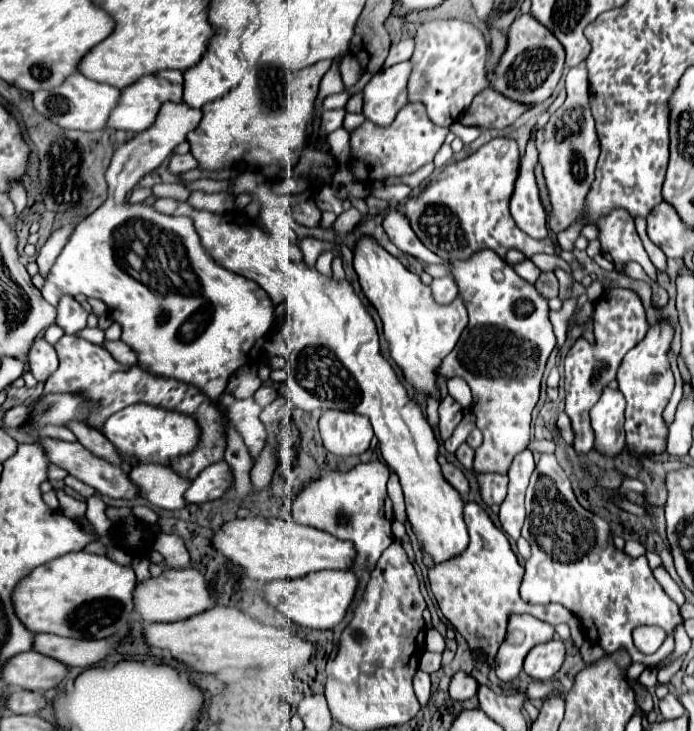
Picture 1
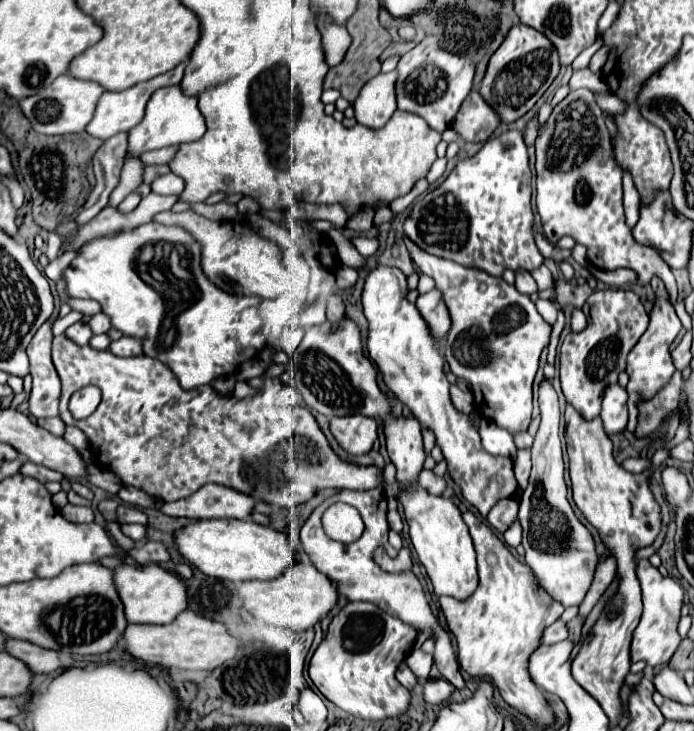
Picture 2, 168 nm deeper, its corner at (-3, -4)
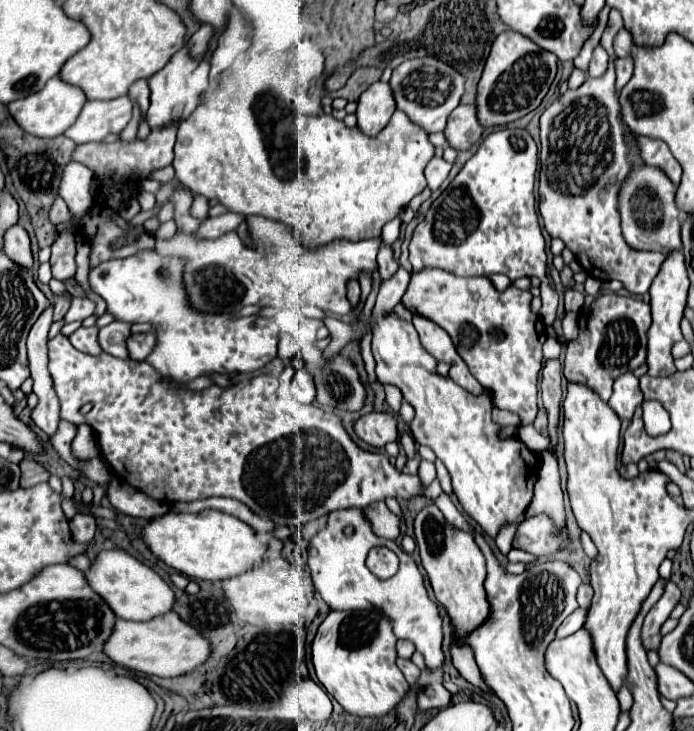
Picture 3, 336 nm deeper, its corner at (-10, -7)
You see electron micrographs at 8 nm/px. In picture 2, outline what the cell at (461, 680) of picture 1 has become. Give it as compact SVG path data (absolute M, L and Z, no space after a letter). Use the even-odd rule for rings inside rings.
M429 679L423 685L423 699L429 705L441 705L451 697L451 693L453 693L453 685L447 683L445 679Z

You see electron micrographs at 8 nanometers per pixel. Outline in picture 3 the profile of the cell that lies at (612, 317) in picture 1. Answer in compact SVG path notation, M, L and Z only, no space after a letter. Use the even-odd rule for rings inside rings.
M620 294L596 298L588 308L588 316L580 316L578 338L568 342L564 358L566 380L588 386L608 402L614 380L646 362L646 330L650 328L650 322L650 304L642 300Z

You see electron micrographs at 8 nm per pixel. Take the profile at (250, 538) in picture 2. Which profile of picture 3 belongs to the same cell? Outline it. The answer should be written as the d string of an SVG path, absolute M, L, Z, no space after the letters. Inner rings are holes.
M204 510L198 514L168 512L144 528L144 542L176 572L182 572L194 580L210 582L228 580L254 570L264 562L264 554L268 550L268 546L260 542L256 532L246 522L218 510Z

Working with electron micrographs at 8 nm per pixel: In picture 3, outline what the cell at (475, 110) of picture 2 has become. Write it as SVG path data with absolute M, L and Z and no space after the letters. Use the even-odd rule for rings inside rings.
M476 104L458 106L454 114L450 114L450 122L444 130L450 146L456 150L470 150L472 144L476 144L482 136L484 128L476 114Z

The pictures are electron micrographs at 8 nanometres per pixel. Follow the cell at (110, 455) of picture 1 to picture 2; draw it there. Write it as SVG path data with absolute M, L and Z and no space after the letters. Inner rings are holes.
M48 280L54 297L54 311L49 319L39 327L35 337L27 347L27 357L31 365L33 389L29 395L29 413L35 419L41 417L57 417L59 415L59 375L51 363L51 339L53 339L52 325L58 318L61 301L55 289L55 282Z

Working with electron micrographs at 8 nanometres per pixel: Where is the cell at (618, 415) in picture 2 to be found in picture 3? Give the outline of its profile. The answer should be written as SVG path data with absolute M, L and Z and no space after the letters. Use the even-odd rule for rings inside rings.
M622 374L622 378L616 378L614 394L608 404L618 414L620 420L632 420L636 406L642 404L638 378L634 374Z

